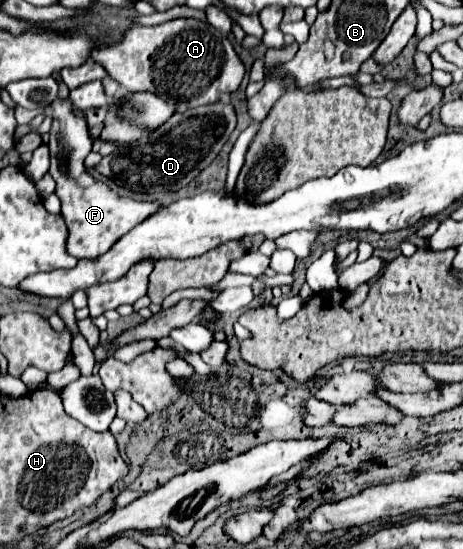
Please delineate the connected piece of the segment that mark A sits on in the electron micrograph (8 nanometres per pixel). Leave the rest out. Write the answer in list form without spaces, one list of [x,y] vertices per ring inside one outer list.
[[[173,19],[155,27],[131,27],[121,43],[113,43],[105,49],[95,49],[91,53],[91,59],[101,63],[111,79],[115,79],[119,85],[123,85],[129,93],[149,91],[161,97],[165,103],[173,105],[175,109],[195,109],[199,105],[209,105],[221,99],[221,95],[231,95],[239,89],[241,79],[245,75],[245,65],[237,57],[233,45],[229,43],[227,35],[211,27],[209,23],[197,21],[197,19]]]

